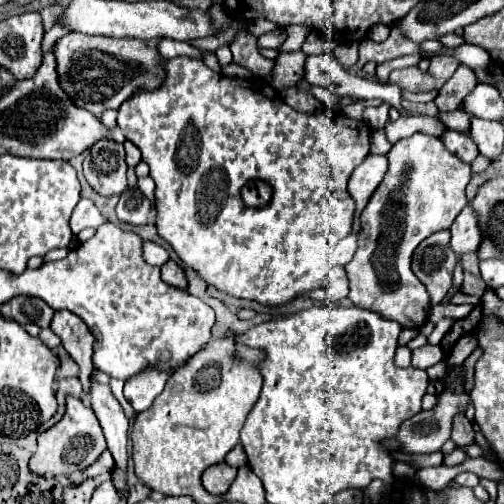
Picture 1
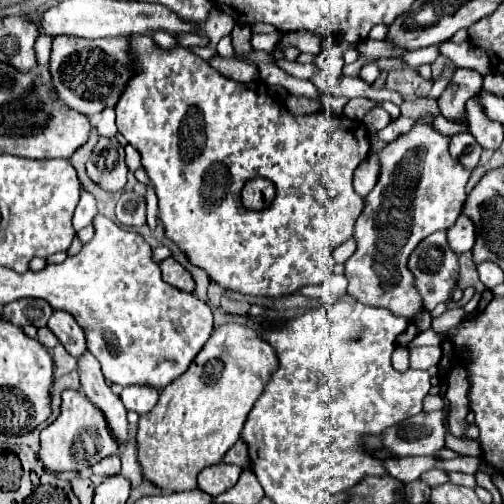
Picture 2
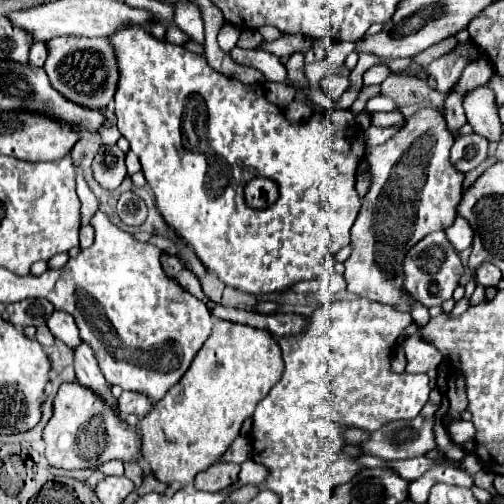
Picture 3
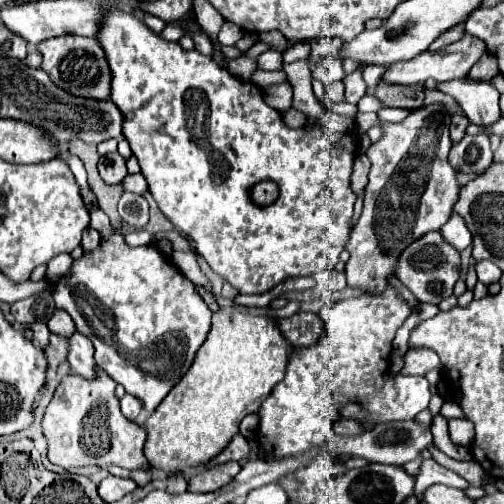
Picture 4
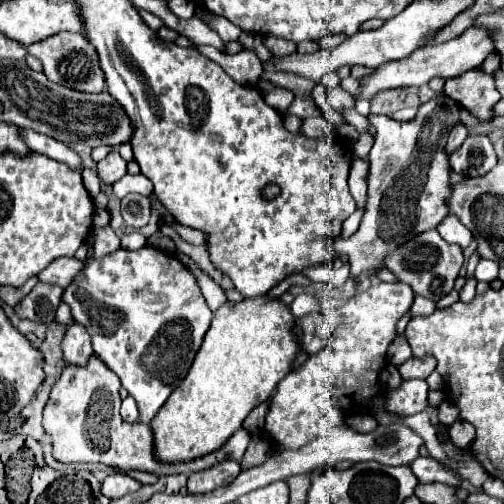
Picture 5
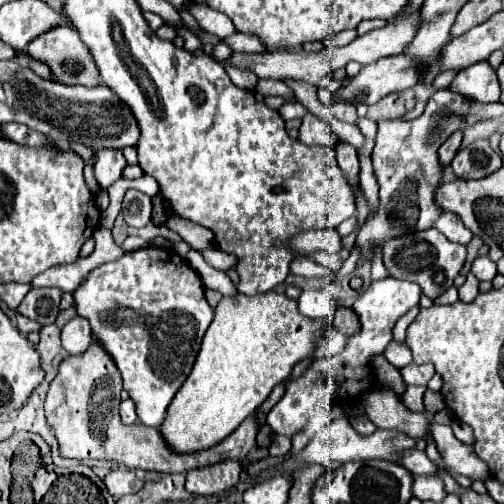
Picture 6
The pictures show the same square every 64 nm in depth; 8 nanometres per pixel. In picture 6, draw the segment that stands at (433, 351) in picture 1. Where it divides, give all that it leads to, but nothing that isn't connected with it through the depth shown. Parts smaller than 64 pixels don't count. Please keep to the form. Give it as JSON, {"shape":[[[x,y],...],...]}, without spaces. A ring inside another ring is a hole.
{"shape":[[[408,364],[406,368],[400,370],[406,386],[426,386],[430,382],[430,378],[434,376],[434,368],[432,364],[424,364],[424,366],[418,366],[418,364]]]}

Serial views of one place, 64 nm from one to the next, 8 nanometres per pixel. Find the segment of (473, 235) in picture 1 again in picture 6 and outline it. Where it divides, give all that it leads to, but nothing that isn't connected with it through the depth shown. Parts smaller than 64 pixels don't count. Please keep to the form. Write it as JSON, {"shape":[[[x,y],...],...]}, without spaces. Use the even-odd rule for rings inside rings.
{"shape":[[[442,212],[440,218],[434,222],[434,228],[440,230],[450,242],[468,244],[472,240],[472,232],[464,226],[460,216],[456,216],[454,212]]]}

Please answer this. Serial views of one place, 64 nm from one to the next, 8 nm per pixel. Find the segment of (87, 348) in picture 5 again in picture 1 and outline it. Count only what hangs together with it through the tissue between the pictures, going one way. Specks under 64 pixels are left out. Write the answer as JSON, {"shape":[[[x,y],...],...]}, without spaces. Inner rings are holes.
{"shape":[[[90,376],[90,384],[92,386],[88,390],[88,402],[100,420],[100,426],[108,440],[108,450],[112,452],[112,456],[116,460],[112,480],[120,488],[120,492],[124,492],[124,496],[128,496],[128,488],[124,482],[124,470],[126,470],[126,458],[128,458],[126,442],[128,442],[130,422],[128,422],[120,402],[114,398],[110,386],[104,386],[96,380],[92,380],[92,376]]]}

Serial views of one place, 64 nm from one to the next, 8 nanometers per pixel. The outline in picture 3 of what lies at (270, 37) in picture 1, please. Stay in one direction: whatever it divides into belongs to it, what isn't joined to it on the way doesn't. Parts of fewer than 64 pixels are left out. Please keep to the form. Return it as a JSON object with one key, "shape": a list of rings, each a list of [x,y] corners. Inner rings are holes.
{"shape":[[[244,30],[240,40],[238,40],[238,46],[240,48],[258,48],[262,44],[262,36],[258,34],[258,30]]]}

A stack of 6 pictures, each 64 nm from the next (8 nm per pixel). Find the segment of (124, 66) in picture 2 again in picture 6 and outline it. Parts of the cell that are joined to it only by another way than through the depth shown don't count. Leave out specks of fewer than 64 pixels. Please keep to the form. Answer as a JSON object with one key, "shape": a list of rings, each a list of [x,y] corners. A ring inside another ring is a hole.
{"shape":[[[54,26],[50,28],[48,32],[36,36],[36,40],[32,40],[28,44],[28,50],[26,50],[32,58],[38,58],[40,62],[48,64],[50,70],[54,72],[56,80],[60,84],[84,84],[84,86],[96,86],[98,80],[96,80],[96,64],[92,64],[92,54],[88,52],[88,48],[84,48],[84,42],[78,38],[78,32],[72,28],[72,26]]]}

